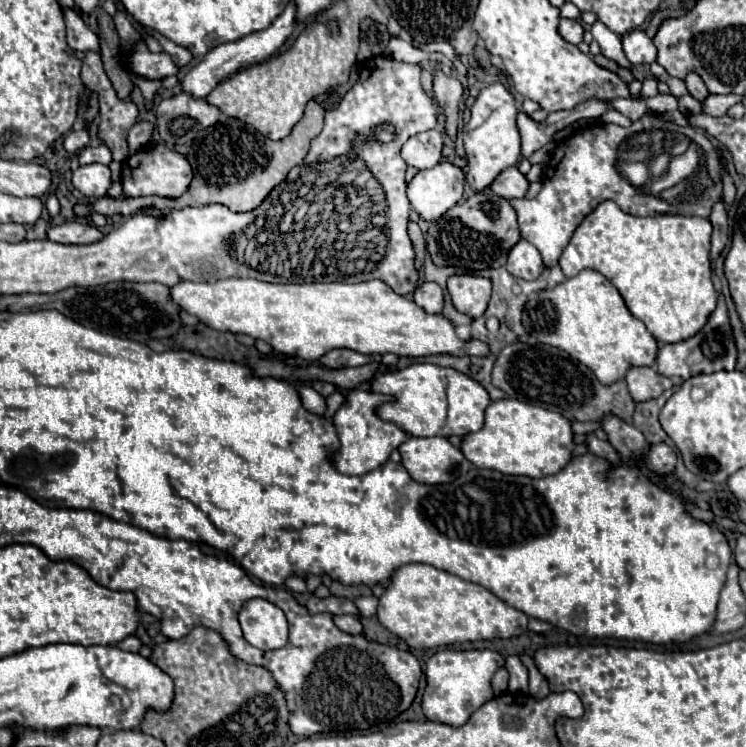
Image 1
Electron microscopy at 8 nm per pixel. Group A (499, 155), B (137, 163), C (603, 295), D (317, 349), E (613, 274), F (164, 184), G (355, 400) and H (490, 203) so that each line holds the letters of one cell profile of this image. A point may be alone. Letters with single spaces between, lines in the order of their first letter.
A
B F
C
D
E
G
H

